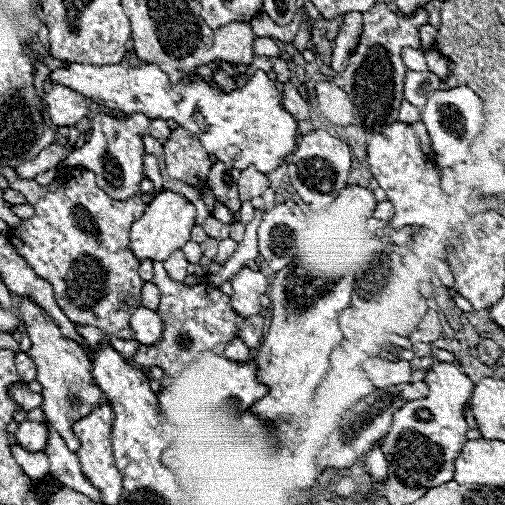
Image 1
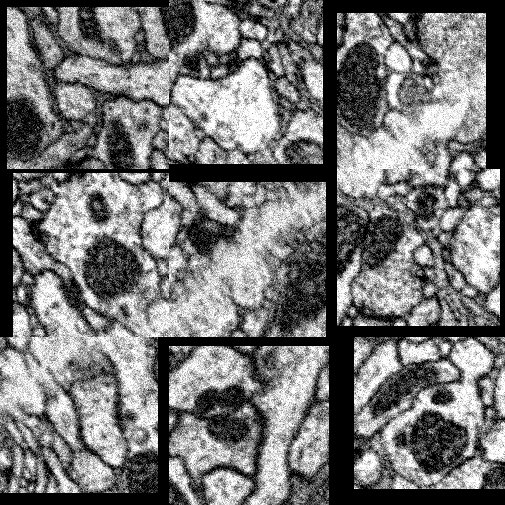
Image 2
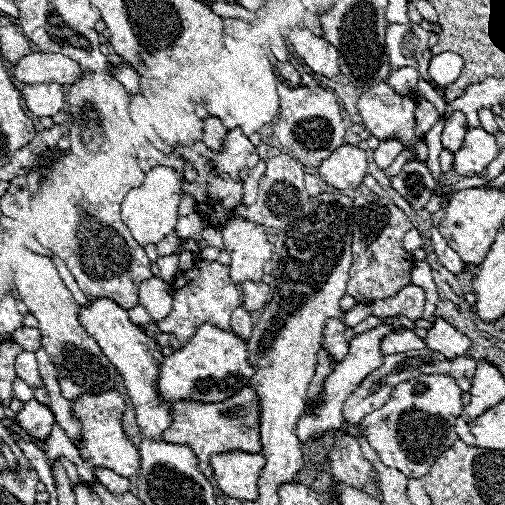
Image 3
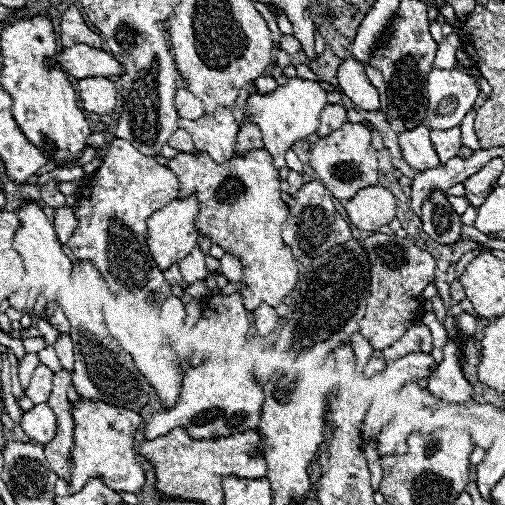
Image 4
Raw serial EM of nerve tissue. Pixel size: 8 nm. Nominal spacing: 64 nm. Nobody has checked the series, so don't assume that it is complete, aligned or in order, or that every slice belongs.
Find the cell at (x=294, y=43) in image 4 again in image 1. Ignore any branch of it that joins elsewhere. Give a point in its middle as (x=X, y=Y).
(x=266, y=46)

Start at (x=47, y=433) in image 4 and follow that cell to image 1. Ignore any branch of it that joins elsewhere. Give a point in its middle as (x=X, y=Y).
(x=32, y=435)

